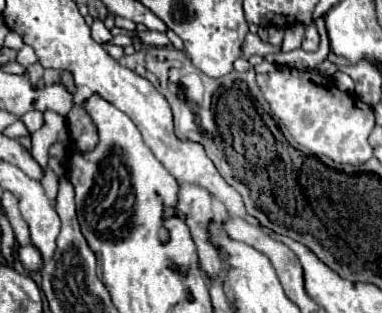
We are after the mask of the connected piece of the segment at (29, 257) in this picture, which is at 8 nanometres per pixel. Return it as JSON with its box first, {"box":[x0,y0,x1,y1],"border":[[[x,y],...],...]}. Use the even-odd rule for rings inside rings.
{"box":[17,245,43,273],"border":[[[17,245],[17,257],[19,257],[19,261],[23,263],[23,267],[25,267],[29,273],[39,271],[39,269],[41,269],[41,265],[43,265],[41,253],[37,251],[37,247],[35,247],[35,245],[25,245],[25,247]]]}

